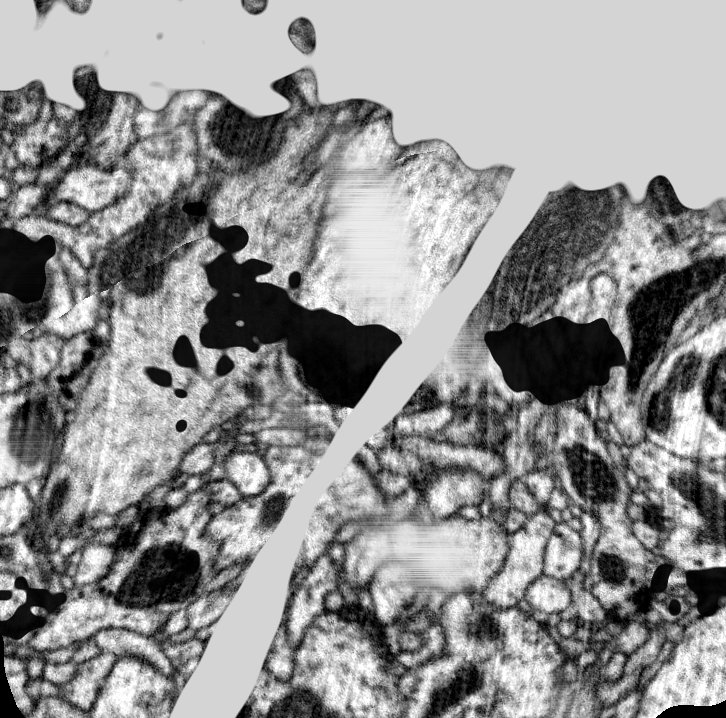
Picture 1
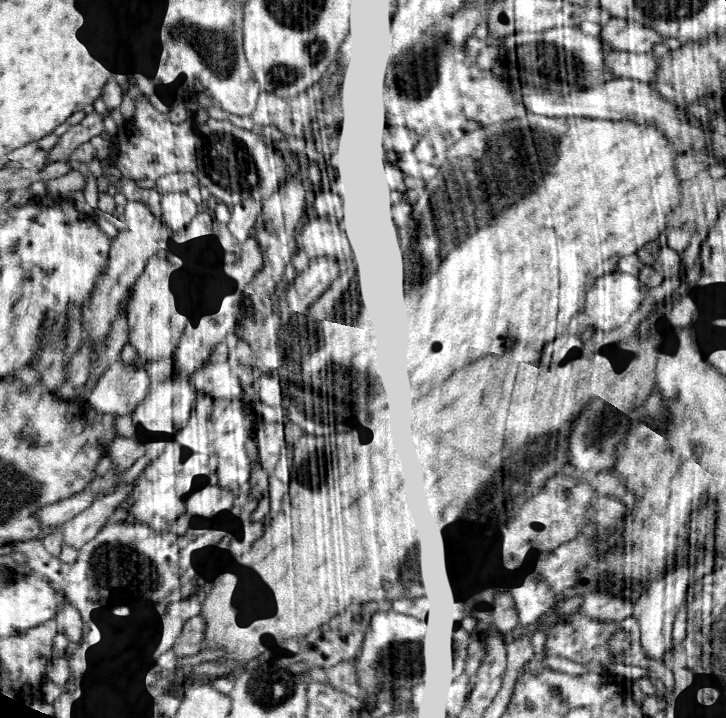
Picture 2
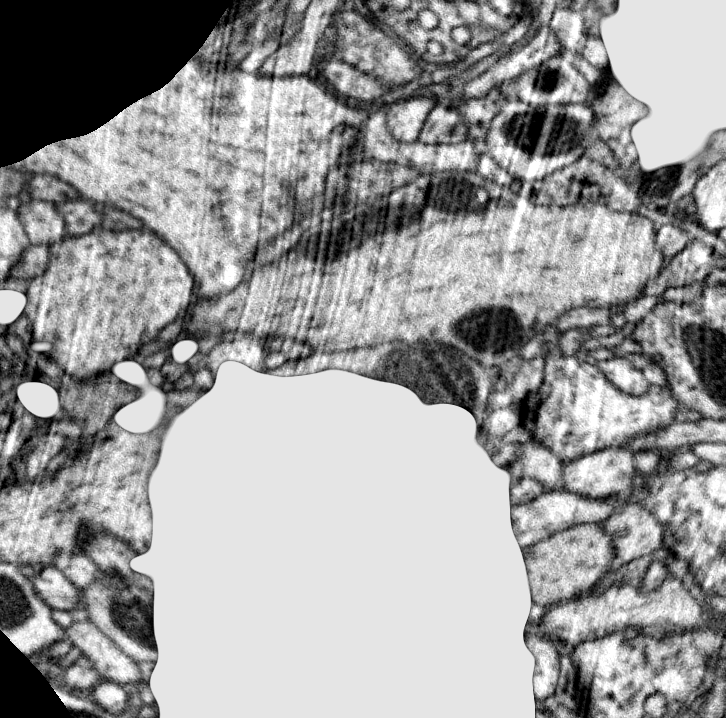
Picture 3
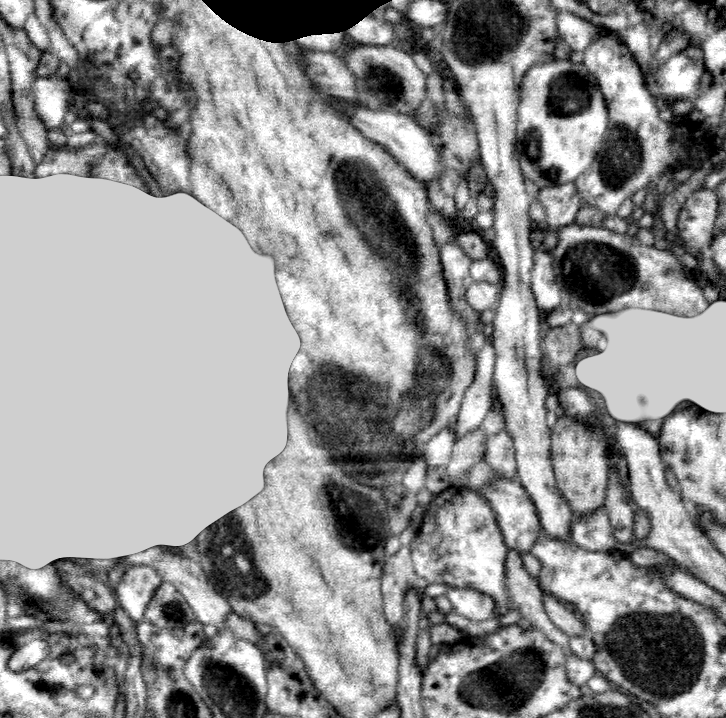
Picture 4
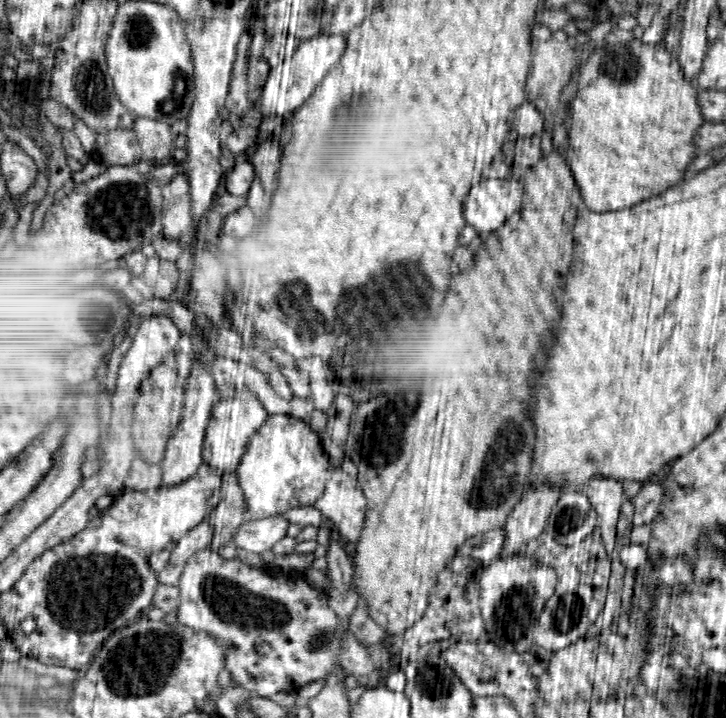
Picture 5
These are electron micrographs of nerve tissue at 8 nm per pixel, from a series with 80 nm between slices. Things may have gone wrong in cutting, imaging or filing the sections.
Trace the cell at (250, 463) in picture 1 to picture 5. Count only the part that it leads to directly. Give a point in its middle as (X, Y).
(254, 536)

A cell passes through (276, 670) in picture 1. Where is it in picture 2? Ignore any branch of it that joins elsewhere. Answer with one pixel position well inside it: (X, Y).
(57, 513)

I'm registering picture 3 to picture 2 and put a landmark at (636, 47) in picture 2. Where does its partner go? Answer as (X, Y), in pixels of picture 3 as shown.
(49, 573)

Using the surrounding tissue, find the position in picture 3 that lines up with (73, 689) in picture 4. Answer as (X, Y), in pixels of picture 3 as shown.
(459, 5)

